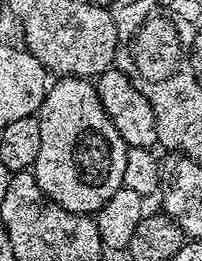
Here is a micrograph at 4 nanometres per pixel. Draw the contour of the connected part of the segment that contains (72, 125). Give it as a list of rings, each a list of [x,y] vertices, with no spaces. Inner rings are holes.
[[[62,75],[58,82],[51,84],[36,116],[40,123],[40,155],[36,162],[36,176],[39,187],[60,207],[73,213],[97,214],[100,207],[112,197],[116,190],[123,188],[124,159],[128,146],[120,139],[120,131],[112,127],[112,119],[104,111],[98,98],[93,80],[84,77]]]

